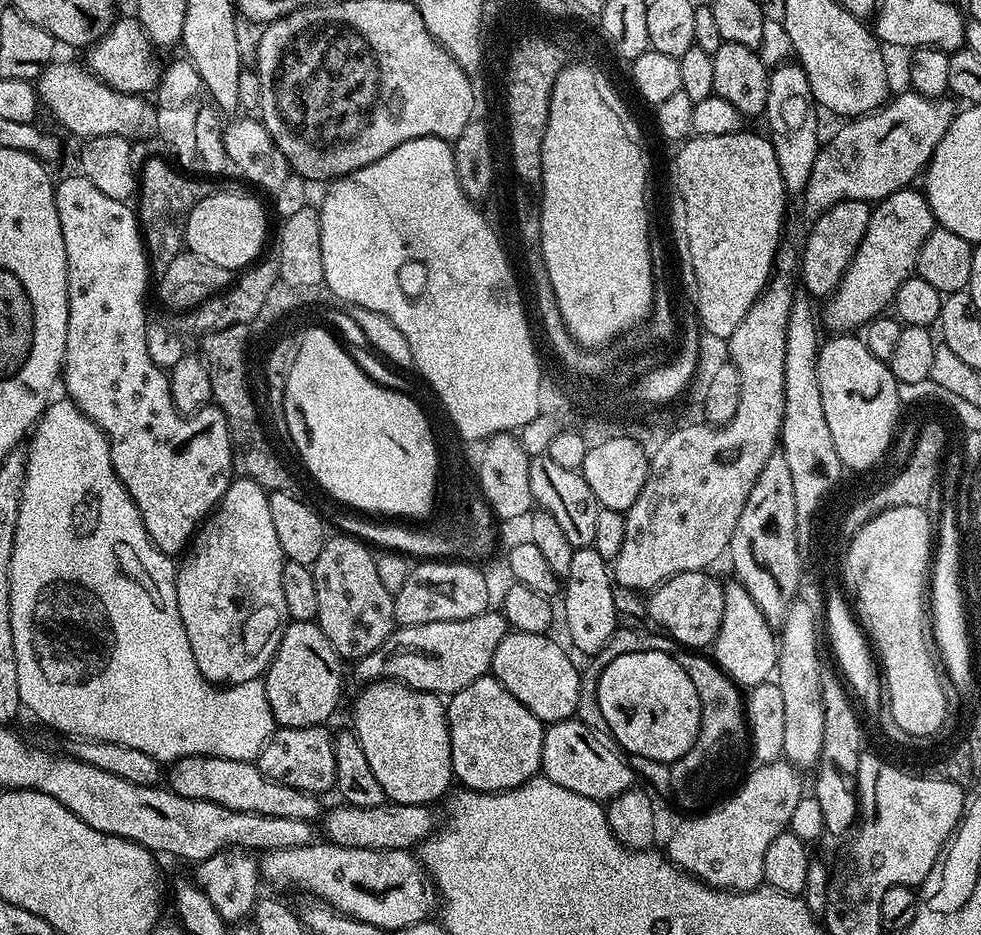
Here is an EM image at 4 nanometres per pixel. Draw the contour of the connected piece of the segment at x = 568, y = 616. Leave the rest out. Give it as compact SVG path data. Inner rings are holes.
M594 547L577 548L572 553L570 570L562 584L564 596L564 624L568 627L571 647L580 652L594 654L606 646L606 638L618 627L618 613L614 606L614 576L609 561L598 554Z

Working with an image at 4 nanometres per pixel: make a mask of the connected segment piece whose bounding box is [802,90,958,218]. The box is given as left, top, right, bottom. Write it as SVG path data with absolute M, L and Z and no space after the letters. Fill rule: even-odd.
M911 90L895 96L876 111L841 123L844 125L823 141L818 158L814 158L814 170L810 170L810 182L802 193L810 217L818 217L844 200L885 200L898 189L909 187L912 179L927 169L938 142L942 142L957 114L957 105L948 98L929 98Z

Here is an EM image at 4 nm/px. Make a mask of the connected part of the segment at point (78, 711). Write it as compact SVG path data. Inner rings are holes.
M61 398L53 399L44 409L34 425L31 440L32 445L26 448L30 467L26 470L26 482L20 492L18 520L36 520L36 548L20 548L20 540L15 537L14 554L10 558L10 626L14 630L14 658L18 658L18 694L21 705L27 711L29 708L42 723L65 732L65 737L134 746L134 750L142 750L142 754L150 754L150 758L161 762L175 762L183 756L259 757L274 731L264 681L259 679L231 686L217 686L210 683L202 670L198 670L198 662L194 662L194 650L190 650L190 642L184 637L182 614L178 614L177 565L169 553L158 548L148 537L142 514L112 465L110 446L104 431L74 401Z

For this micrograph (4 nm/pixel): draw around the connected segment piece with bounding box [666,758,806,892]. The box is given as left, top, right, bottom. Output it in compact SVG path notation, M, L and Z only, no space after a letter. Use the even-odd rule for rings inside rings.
M781 758L756 767L760 768L752 773L749 771L739 781L740 789L721 808L713 807L689 815L692 817L682 821L668 840L668 859L677 868L684 869L688 875L695 876L712 888L753 892L761 887L764 884L766 849L770 847L770 842L774 842L774 838L778 838L778 834L791 825L794 809L801 796L805 795L806 784L800 781L802 772L796 765Z

